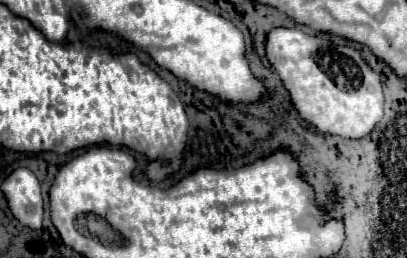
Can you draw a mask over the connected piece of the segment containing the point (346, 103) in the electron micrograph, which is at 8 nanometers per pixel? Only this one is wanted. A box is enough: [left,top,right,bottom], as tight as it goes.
[267,27,383,139]

